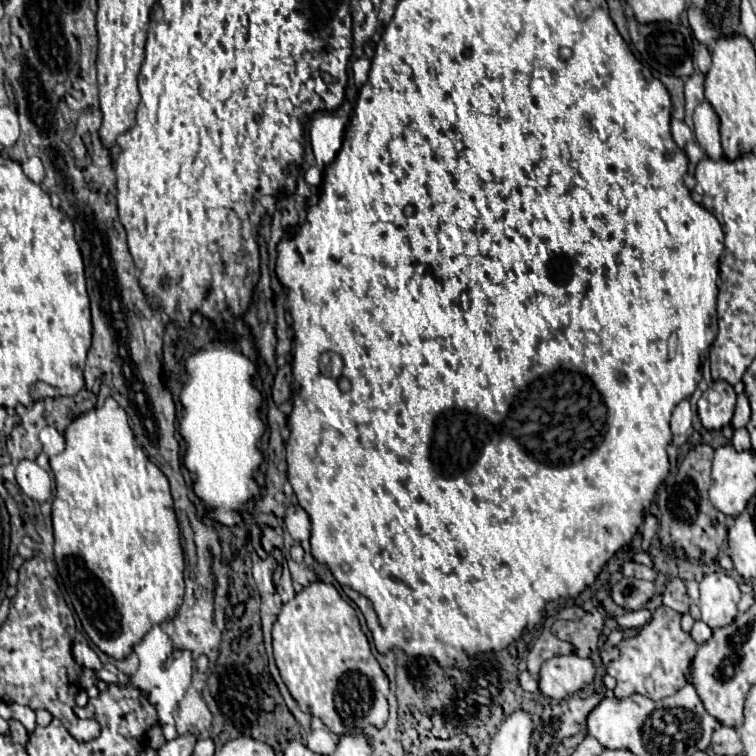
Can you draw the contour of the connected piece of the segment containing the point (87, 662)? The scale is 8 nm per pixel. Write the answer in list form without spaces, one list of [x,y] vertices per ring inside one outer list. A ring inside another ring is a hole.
[[[75,642],[73,644],[73,658],[79,666],[85,666],[85,668],[91,668],[91,670],[101,670],[101,660],[99,656],[89,648],[89,644],[85,642]]]

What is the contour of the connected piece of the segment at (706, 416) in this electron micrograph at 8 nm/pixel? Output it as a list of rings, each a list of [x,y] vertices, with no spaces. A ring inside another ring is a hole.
[[[725,380],[711,382],[711,386],[703,392],[703,396],[697,402],[701,424],[707,430],[719,430],[723,426],[729,426],[733,418],[735,402],[737,402],[737,394],[729,382]],[[713,394],[717,394],[717,400],[711,400]]]

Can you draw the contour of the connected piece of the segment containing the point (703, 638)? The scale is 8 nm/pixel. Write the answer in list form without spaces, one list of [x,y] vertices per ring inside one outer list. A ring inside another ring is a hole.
[[[695,622],[693,630],[691,630],[691,638],[697,642],[697,644],[705,644],[707,640],[711,640],[713,636],[713,628],[709,628],[705,622]]]

